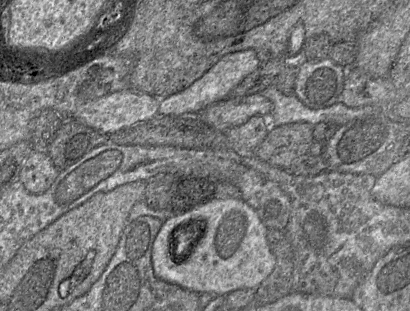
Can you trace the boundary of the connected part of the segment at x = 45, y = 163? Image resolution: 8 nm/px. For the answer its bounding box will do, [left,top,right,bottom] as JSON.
[20,151,59,194]

